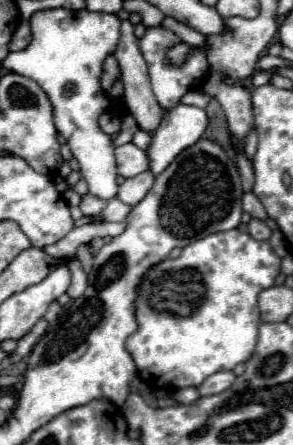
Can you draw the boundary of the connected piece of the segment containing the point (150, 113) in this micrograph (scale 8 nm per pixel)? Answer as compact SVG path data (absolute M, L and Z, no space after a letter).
M122 21L122 35L120 35L120 43L114 51L114 57L120 65L120 79L124 83L124 105L130 111L130 115L134 115L134 119L138 121L138 127L152 133L160 125L164 111L152 93L150 77L148 77L148 65L142 57L142 51L138 47L138 37L134 35L134 25L130 21Z

